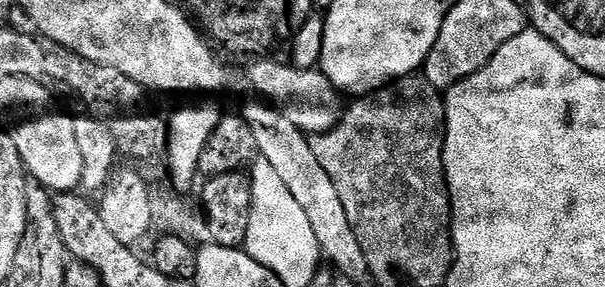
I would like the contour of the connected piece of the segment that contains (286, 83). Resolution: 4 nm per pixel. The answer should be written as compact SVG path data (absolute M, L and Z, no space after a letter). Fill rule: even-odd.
M264 58L248 72L248 84L265 101L280 102L276 100L292 100L290 115L294 126L298 126L305 134L319 134L328 132L342 115L341 93L326 78L326 74L316 68L297 68L291 63L279 64L276 60ZM264 95L264 96L263 96Z

